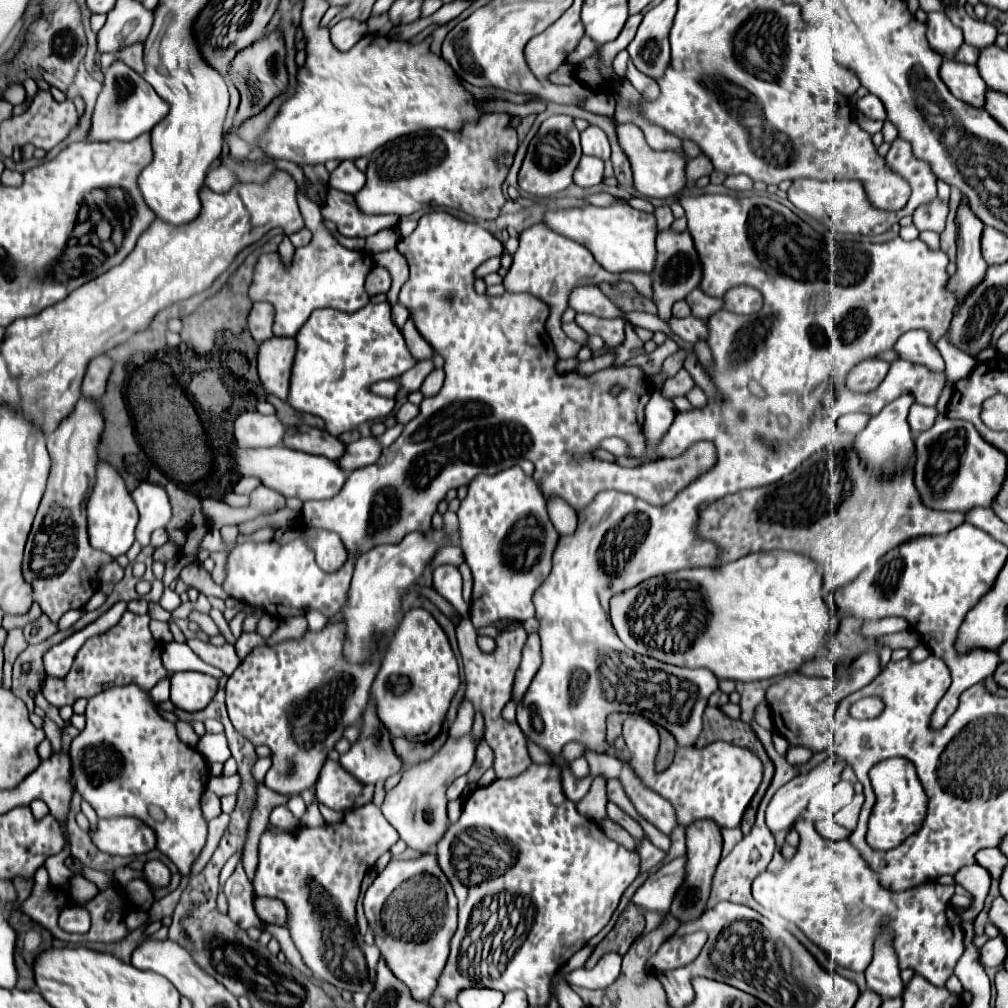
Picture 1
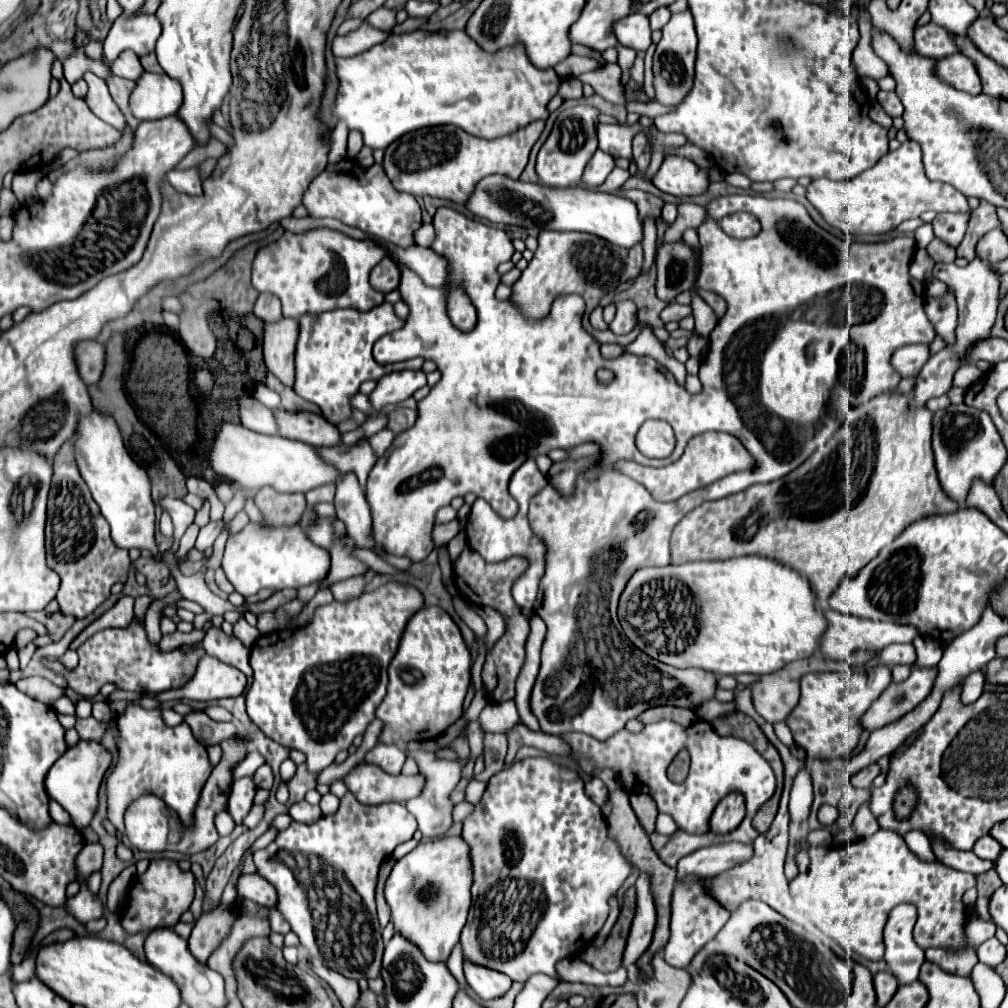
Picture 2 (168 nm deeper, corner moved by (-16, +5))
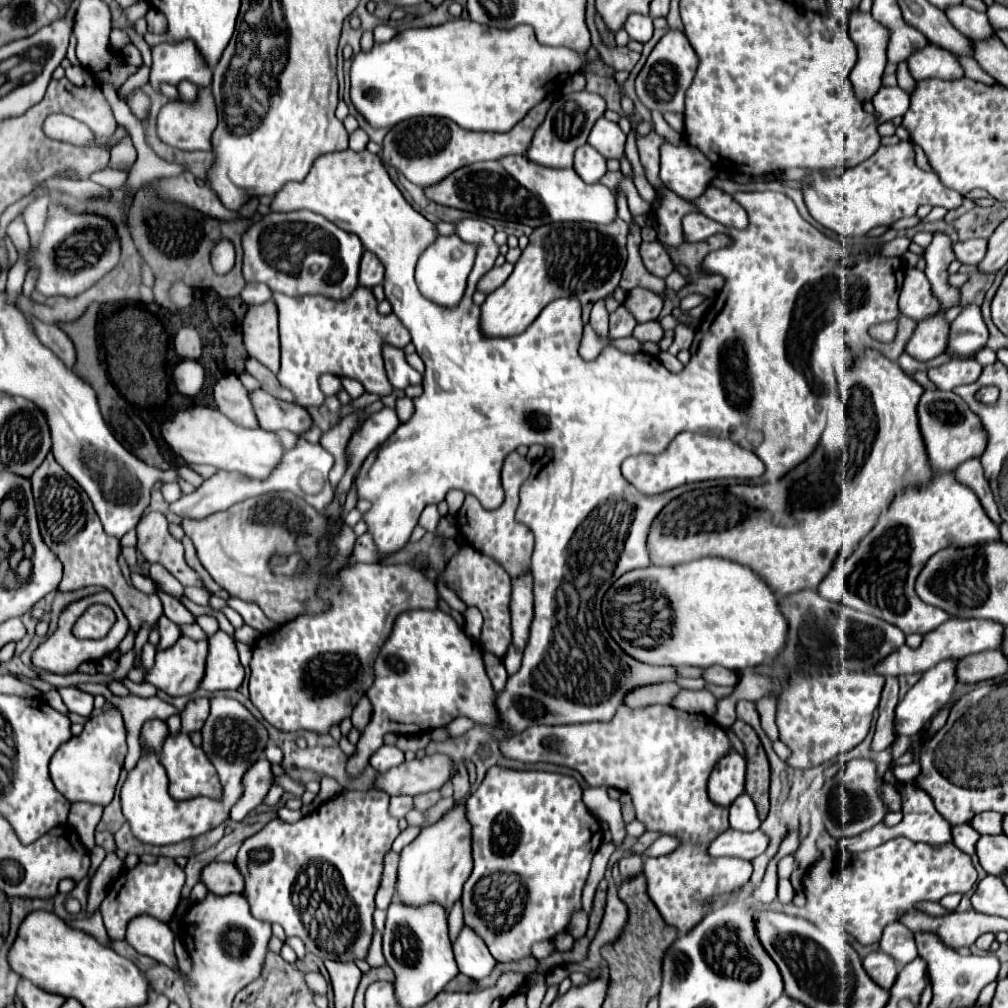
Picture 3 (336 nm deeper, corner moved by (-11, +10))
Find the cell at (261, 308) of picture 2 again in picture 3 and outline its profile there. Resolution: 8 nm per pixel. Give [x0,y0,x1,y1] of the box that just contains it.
[241,282,273,306]

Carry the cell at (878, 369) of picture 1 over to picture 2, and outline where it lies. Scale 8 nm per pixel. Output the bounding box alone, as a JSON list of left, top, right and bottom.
[892,343,930,377]

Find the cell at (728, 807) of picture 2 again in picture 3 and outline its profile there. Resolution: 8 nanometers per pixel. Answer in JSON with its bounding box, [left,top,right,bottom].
[709,752,745,808]

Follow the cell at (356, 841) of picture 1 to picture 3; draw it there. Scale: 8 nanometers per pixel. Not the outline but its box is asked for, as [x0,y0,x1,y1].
[235,790,401,962]

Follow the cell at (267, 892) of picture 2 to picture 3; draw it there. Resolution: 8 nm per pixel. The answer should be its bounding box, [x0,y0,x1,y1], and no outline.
[201,862,245,894]

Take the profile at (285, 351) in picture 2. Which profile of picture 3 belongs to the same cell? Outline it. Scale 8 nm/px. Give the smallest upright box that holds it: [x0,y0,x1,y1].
[243,300,279,374]

